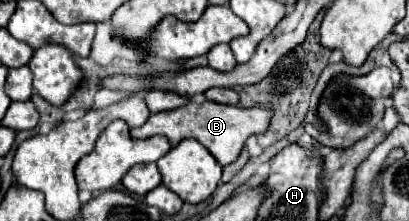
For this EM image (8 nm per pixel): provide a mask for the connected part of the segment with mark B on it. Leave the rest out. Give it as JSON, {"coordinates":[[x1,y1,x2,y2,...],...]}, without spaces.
{"coordinates":[[188,102,186,106,180,106,176,110,166,110,166,112,158,112,152,114,146,124,130,130,132,138,150,138,154,134,162,134,168,138,168,142,172,146,176,146,180,140,184,138,194,138,198,140,204,148,208,148,212,152,212,156,222,164,230,164,238,158,244,142,248,140,248,136,252,134,260,134,268,128,272,118,272,112,268,108,240,108,240,106,224,106,224,104,216,104,216,102]]}

